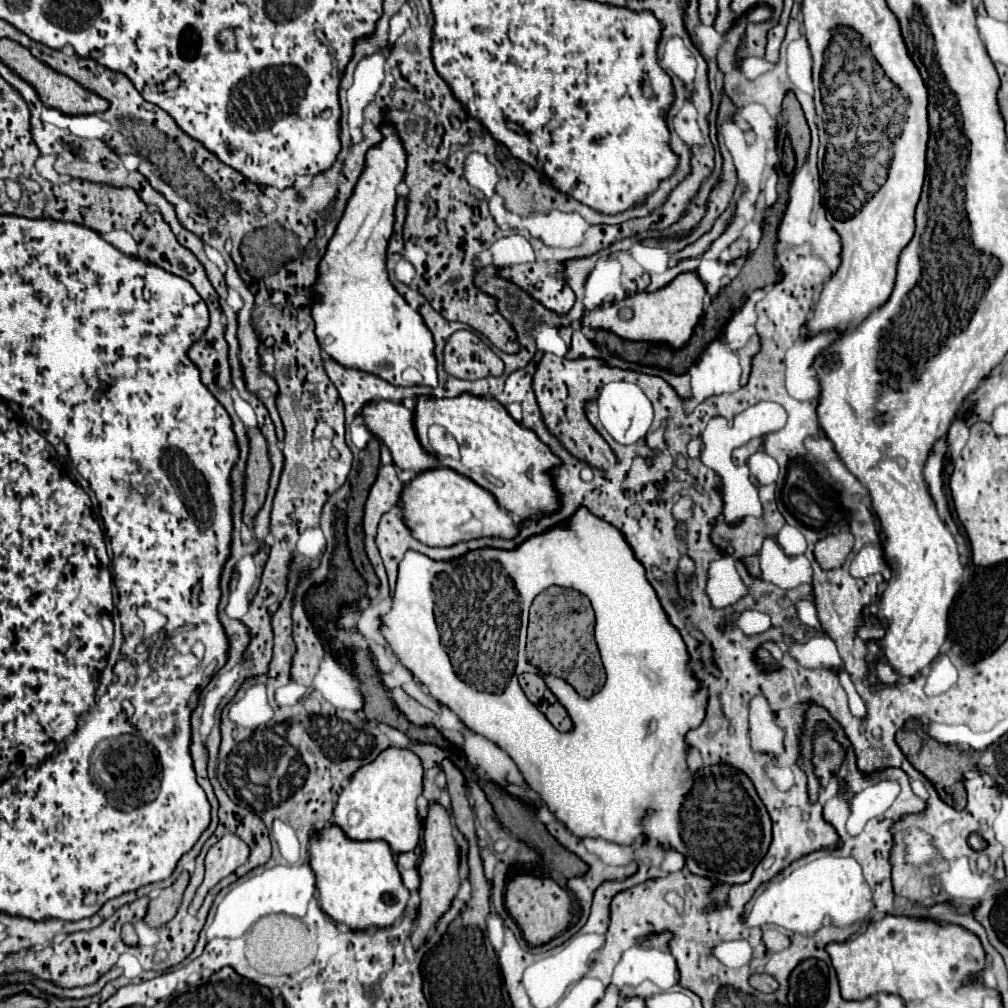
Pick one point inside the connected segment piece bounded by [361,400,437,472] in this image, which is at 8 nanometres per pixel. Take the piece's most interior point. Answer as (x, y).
(391, 422)

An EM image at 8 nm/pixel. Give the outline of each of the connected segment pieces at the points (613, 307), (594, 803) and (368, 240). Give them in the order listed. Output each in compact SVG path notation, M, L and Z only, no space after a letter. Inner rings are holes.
M683 272L675 276L667 286L655 292L635 292L623 298L621 302L613 302L609 306L601 304L583 316L583 324L589 328L611 330L625 340L649 340L649 342L665 342L671 348L683 348L693 334L695 324L703 314L703 300L707 296L703 280L697 272Z
M579 506L577 512L565 520L565 522L559 522L555 526L551 526L549 530L545 530L543 534L535 534L535 536L529 536L527 540L523 540L517 548L513 550L501 550L501 548L481 548L481 550L469 550L467 554L459 556L459 558L453 558L453 560L443 560L443 562L435 562L431 558L427 558L425 554L419 554L419 552L413 552L409 550L405 554L405 558L399 562L399 574L397 574L397 586L395 586L395 594L391 598L391 608L387 614L383 614L381 618L381 624L379 624L379 632L381 636L385 638L385 642L389 644L391 652L397 656L397 660L421 682L429 688L431 696L447 706L449 710L453 710L461 722L475 730L477 734L485 736L487 740L495 742L501 750L505 750L513 762L519 766L525 782L541 796L541 800L549 806L549 810L579 838L585 838L585 836L591 836L591 838L605 838L609 842L615 842L615 844L631 844L639 834L643 834L645 838L649 840L657 840L659 844L667 842L671 848L679 850L681 854L685 854L687 858L687 868L693 872L693 874L699 874L699 876L707 876L707 878L715 878L719 882L727 882L727 884L741 884L741 882L747 882L753 868L757 866L757 862L765 856L767 852L767 846L769 846L769 840L771 840L771 820L769 820L769 814L765 810L765 806L759 802L759 796L751 784L751 780L731 768L731 766L711 766L711 768L703 768L699 772L691 772L685 764L685 742L683 742L683 728L697 728L703 718L705 718L705 704L707 704L707 692L701 688L701 684L693 678L693 674L687 674L687 662L689 662L689 654L687 654L687 648L679 636L679 632L669 624L657 596L655 596L655 590L651 588L651 584L647 582L645 578L645 568L643 564L635 558L631 546L627 544L625 536L613 528L611 524L605 524L603 520L599 520L597 516L593 516L585 506ZM551 584L555 586L561 586L561 588L571 588L571 590L577 590L581 592L583 596L587 596L589 600L593 600L593 610L595 610L595 640L599 644L599 652L601 652L601 658L603 658L603 666L605 666L605 672L607 672L607 682L603 686L601 692L597 692L593 698L585 700L581 696L577 696L577 692L565 682L565 680L559 680L559 678L551 678L551 692L555 694L555 698L561 702L561 706L567 710L567 714L571 716L573 720L573 728L569 732L559 732L555 730L549 720L545 720L545 716L525 698L519 682L517 682L517 676L523 674L523 672L533 672L533 666L527 664L525 647L527 640L527 628L529 623L529 609L531 607L531 600L545 588L549 588ZM653 808L655 814L647 814L647 810Z
M383 120L379 124L379 132L383 140L367 150L365 168L359 176L359 182L347 202L345 214L333 238L329 240L327 252L317 266L317 278L311 286L311 292L317 294L317 300L311 300L315 334L317 334L319 346L343 368L355 368L355 370L379 376L394 386L437 386L437 360L435 360L433 336L423 316L417 310L413 310L405 302L405 298L395 290L385 266L387 244L395 224L395 202L397 202L395 186L405 176L407 152L403 148L403 142L393 122Z

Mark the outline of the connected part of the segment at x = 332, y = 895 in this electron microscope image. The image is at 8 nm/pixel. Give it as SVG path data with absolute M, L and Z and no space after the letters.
M331 824L309 840L309 864L317 878L319 904L333 904L333 920L343 920L353 930L383 928L403 916L409 892L401 884L397 864L385 840L351 840Z

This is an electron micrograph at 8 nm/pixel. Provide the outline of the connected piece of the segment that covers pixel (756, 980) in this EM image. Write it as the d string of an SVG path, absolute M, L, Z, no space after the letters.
M751 974L749 978L749 984L759 990L759 992L773 992L775 990L775 980L771 976L757 976L757 974Z

